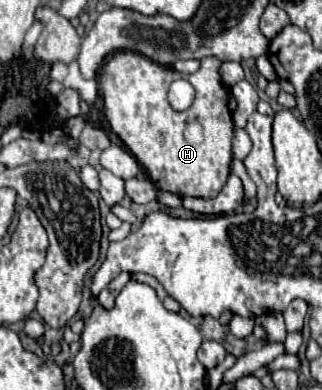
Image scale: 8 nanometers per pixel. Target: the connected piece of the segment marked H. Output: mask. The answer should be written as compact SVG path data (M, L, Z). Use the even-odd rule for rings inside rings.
M115 52L103 64L99 90L105 102L105 116L113 132L133 152L147 170L151 182L181 198L215 198L231 172L231 140L233 120L227 106L229 88L219 78L221 60L203 58L195 74L183 76L193 84L197 96L189 110L175 112L167 102L167 90L179 72L159 66L135 52Z

